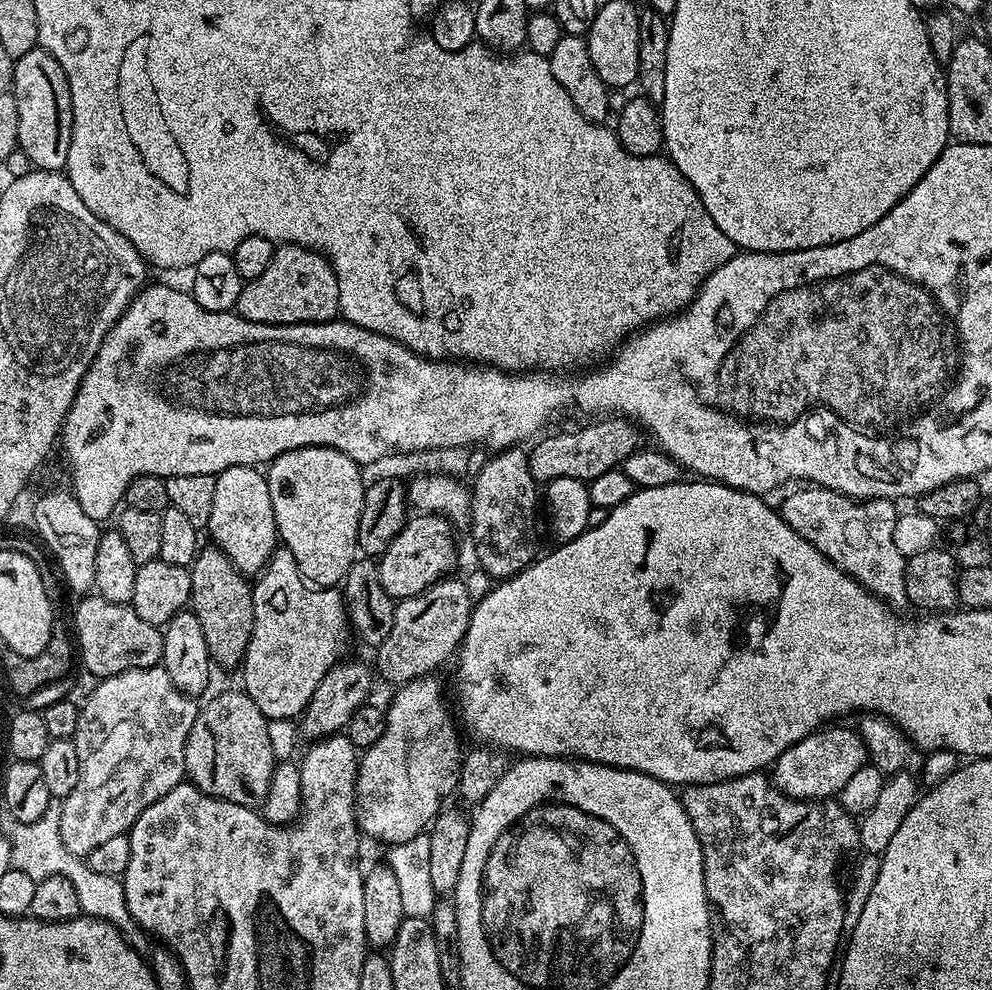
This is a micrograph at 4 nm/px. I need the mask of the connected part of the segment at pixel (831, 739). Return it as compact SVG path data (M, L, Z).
M828 726L812 732L806 738L794 742L794 746L777 758L770 776L780 792L792 800L824 802L839 797L836 795L863 770L864 763L867 765L870 757L859 731L855 727L836 727L840 726Z

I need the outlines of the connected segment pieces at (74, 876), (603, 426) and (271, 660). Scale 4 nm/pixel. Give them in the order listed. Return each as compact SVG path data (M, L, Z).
M49 802L42 818L29 824L9 823L6 829L8 841L12 844L10 858L12 867L22 870L22 874L30 874L30 878L41 880L51 876L65 876L74 884L74 891L78 894L78 902L83 915L93 916L112 924L125 938L141 935L142 929L136 924L126 910L126 894L123 883L117 877L98 874L90 870L90 866L81 857L70 854L66 846L62 846L60 833L60 804Z
M627 418L610 419L612 420L588 424L585 428L576 428L573 432L556 432L553 436L541 435L528 452L532 477L538 482L549 482L563 476L590 482L598 478L598 474L606 474L606 470L621 467L627 456L634 454L641 447L642 432Z
M277 546L272 552L271 558L264 566L264 571L255 577L252 587L254 620L253 630L249 636L249 642L244 652L242 661L242 669L244 668L244 684L242 691L254 702L254 706L258 706L258 710L262 710L262 714L267 716L269 720L286 719L292 720L299 717L303 713L304 708L308 704L309 698L314 694L314 690L318 686L318 682L322 682L322 678L328 673L332 667L339 661L345 659L348 648L347 640L350 637L350 625L348 623L348 610L344 606L344 597L336 588L317 588L308 583L301 576L298 566L294 562L294 554L290 554L290 550L283 546Z

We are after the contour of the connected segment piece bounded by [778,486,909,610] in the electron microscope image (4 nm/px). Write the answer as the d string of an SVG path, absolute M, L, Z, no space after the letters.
M819 486L805 489L805 492L790 493L778 504L782 519L847 576L853 576L863 588L879 596L885 604L903 609L902 606L909 603L906 594L907 559L894 542L897 505L891 500L857 500Z

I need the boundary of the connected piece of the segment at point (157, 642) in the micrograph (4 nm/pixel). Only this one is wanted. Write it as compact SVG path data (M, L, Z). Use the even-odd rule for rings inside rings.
M88 594L76 608L76 636L78 660L83 671L97 678L117 676L126 670L155 668L164 659L164 633L159 627L143 618L133 610L131 604L106 602L106 598Z

